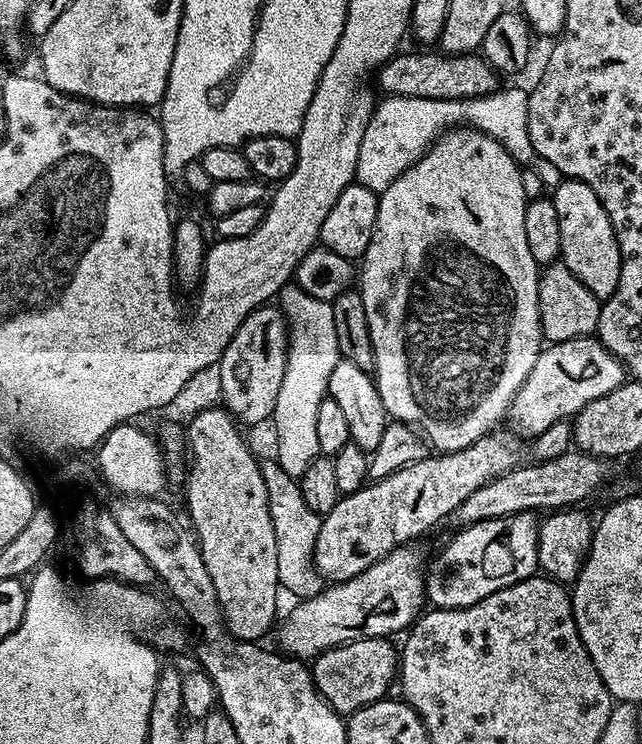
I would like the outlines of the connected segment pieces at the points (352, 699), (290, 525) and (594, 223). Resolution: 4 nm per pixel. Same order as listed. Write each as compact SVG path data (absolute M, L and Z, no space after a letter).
M370 638L351 640L348 644L326 649L310 664L316 688L341 714L351 714L368 704L385 699L389 695L388 687L394 684L398 676L398 648L392 643L388 638Z
M261 457L259 470L266 484L267 505L270 506L270 518L274 525L275 542L278 551L278 576L281 587L295 599L308 599L317 596L324 588L323 576L315 570L312 561L318 530L321 528L321 515L308 507L301 492L299 481L288 475L275 457Z
M567 178L559 181L556 193L551 193L554 210L558 210L558 222L562 230L562 250L560 260L572 271L597 298L603 302L614 294L618 286L620 273L620 251L616 235L612 229L610 218L598 202L598 194L586 186L586 182L578 182Z

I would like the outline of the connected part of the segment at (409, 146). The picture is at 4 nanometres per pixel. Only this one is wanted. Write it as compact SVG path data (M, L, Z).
M506 88L494 91L488 96L475 96L465 100L431 100L385 95L384 101L375 105L368 123L368 133L362 138L356 180L372 192L385 192L390 182L394 182L394 178L398 178L414 161L424 156L441 132L457 126L476 128L480 132L490 134L495 140L502 142L502 146L506 146L506 150L517 164L531 165L537 155L530 142L529 93L520 88Z

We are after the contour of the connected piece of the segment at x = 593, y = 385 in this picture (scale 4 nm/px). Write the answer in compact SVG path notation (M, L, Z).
M595 335L548 344L541 347L534 370L526 374L526 382L522 382L518 394L513 398L507 419L512 420L511 427L521 437L534 438L542 434L542 430L550 430L554 422L575 417L587 404L594 402L594 398L610 394L610 390L625 382L624 365L614 358L614 354L610 354L610 350L606 350L606 346L602 346Z

